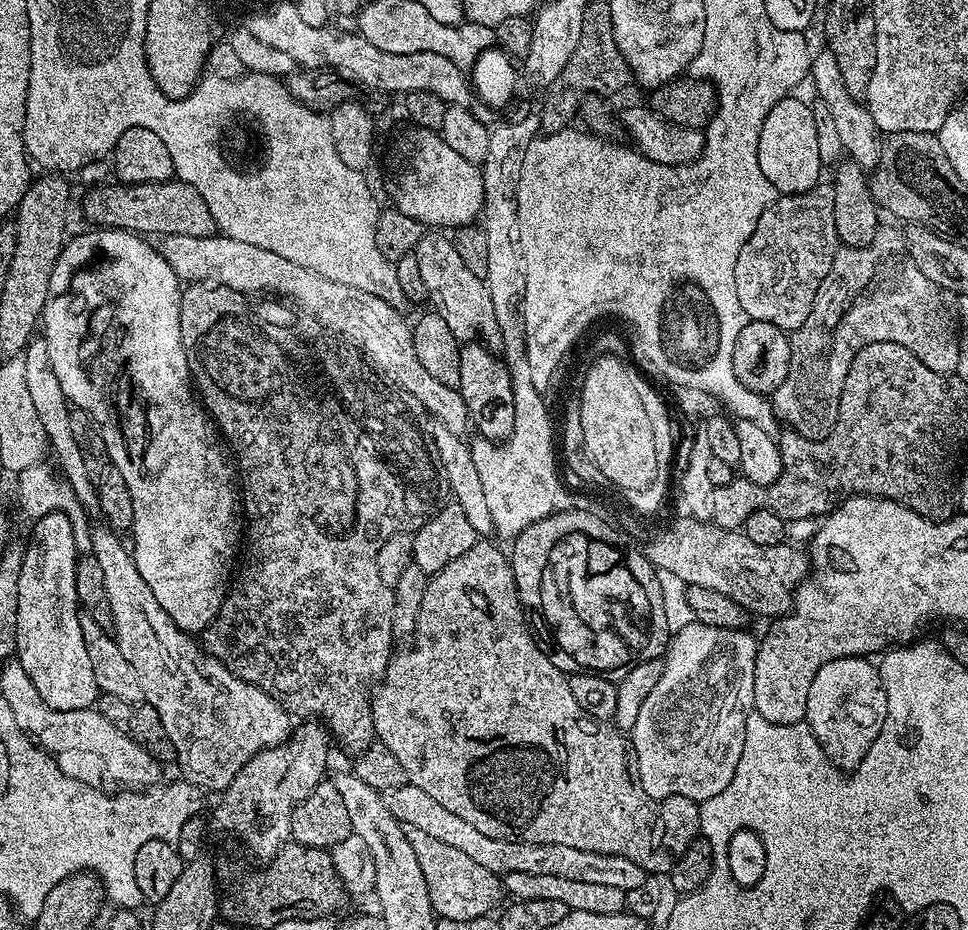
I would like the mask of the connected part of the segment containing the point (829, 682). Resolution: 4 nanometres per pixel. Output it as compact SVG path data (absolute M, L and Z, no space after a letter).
M843 656L834 662L826 662L826 666L822 666L818 674L814 674L814 682L810 682L804 720L814 738L818 738L824 755L841 770L855 769L862 762L862 758L866 758L866 750L872 749L874 738L878 738L882 722L888 715L889 689L886 687L885 677L884 680L880 677L879 670L872 663L871 659L862 656Z

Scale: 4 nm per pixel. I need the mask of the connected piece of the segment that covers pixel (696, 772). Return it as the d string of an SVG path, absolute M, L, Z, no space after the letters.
M695 622L671 637L663 657L662 678L658 678L658 686L650 690L646 702L642 702L638 722L634 722L630 733L640 785L652 800L681 796L703 802L714 798L714 794L722 794L722 790L730 786L734 770L738 770L738 758L742 758L742 742L746 742L746 718L754 710L754 662L758 640L750 633L743 628L726 630Z

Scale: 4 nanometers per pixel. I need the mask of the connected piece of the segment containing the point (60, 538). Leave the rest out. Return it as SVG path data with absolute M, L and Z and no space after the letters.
M62 511L38 517L31 525L32 533L24 544L22 574L18 574L18 638L15 659L30 674L34 690L42 702L54 710L82 710L93 707L98 700L94 682L94 666L90 666L90 654L86 654L86 638L82 638L81 609L76 602L76 528L73 517Z

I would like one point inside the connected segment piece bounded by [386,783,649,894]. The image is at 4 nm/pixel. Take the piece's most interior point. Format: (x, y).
(409, 805)

